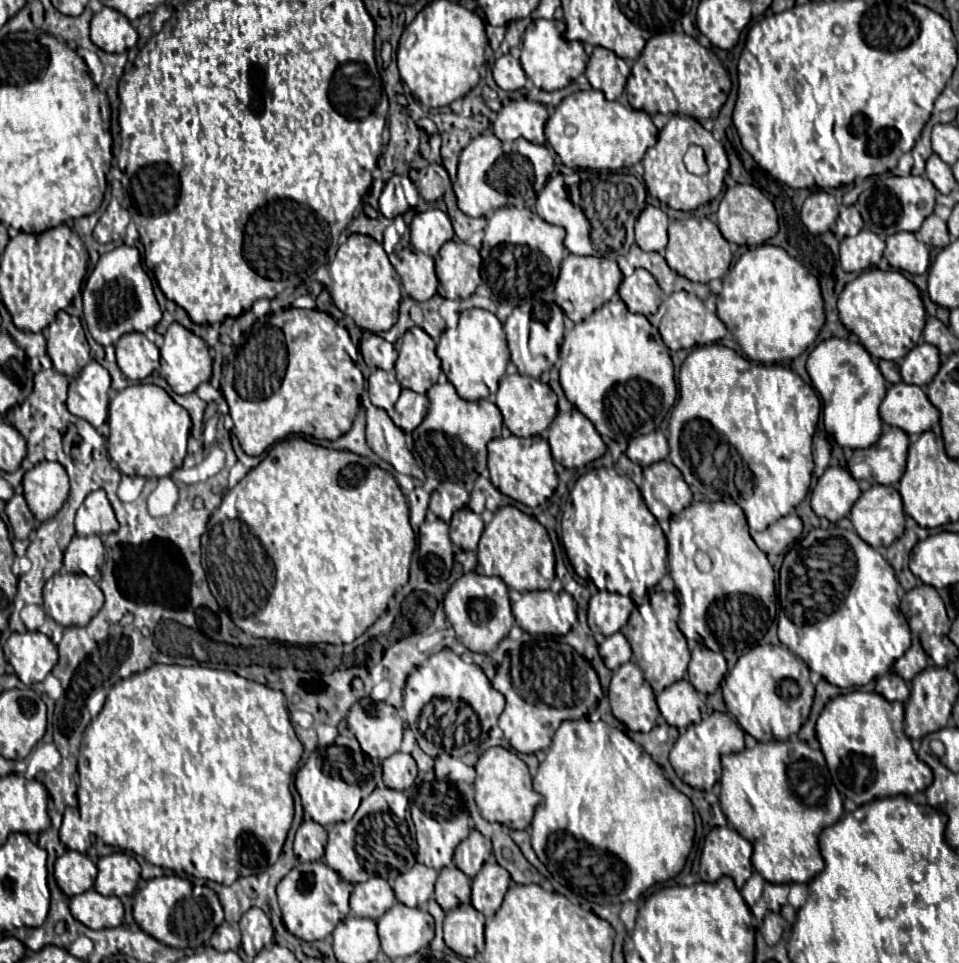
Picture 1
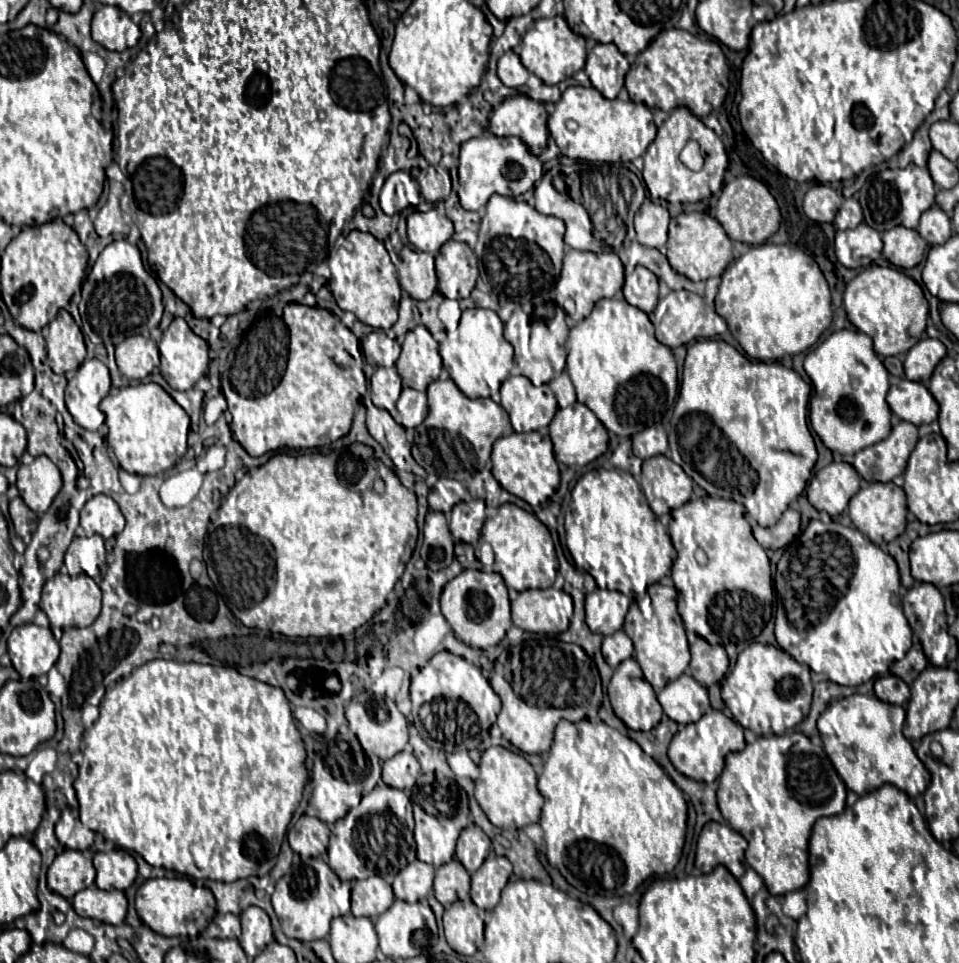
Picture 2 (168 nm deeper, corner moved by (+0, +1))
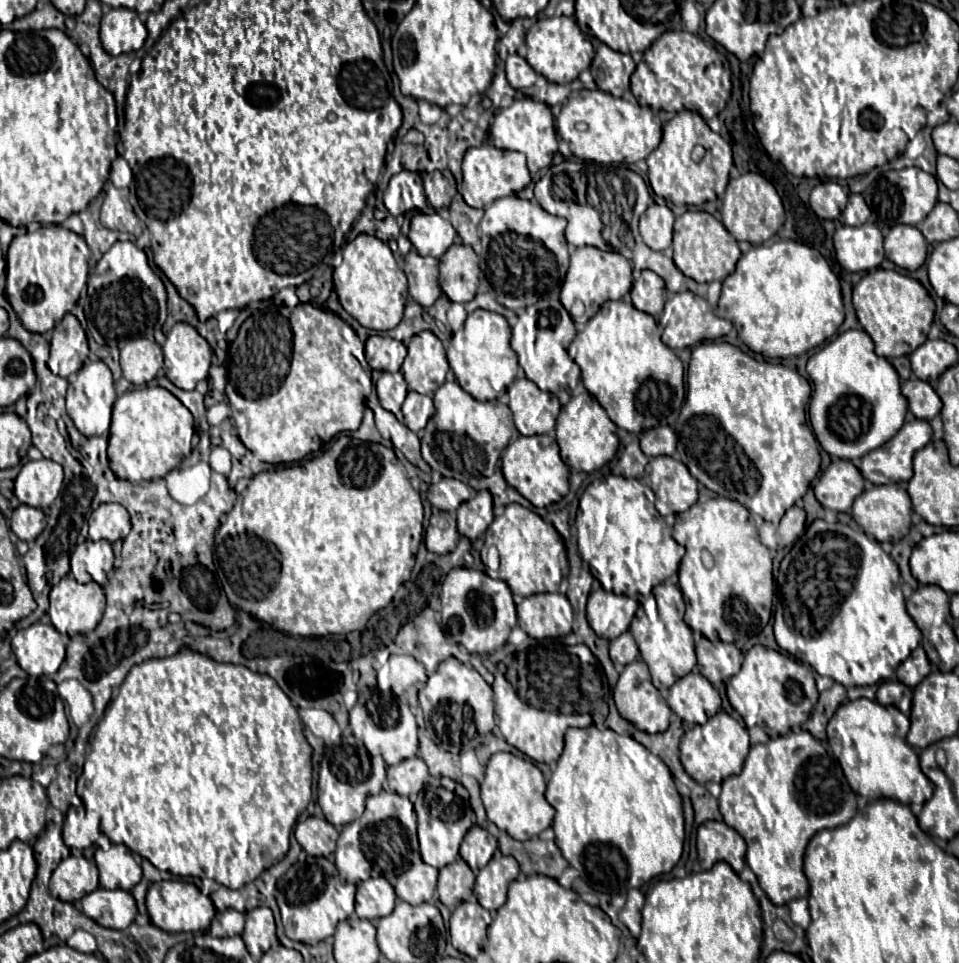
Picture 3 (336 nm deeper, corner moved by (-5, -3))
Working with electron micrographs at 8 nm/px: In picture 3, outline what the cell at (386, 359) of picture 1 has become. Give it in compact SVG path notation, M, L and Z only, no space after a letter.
M372 335L366 341L366 361L376 371L401 372L402 361L406 357L404 343L388 337L388 335Z

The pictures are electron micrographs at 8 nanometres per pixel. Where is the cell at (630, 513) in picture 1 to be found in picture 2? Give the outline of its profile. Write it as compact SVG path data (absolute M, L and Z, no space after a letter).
M619 469L589 471L577 481L571 497L572 513L564 522L567 549L575 565L587 571L601 589L616 590L627 596L629 592L644 594L649 585L671 571L675 559L671 539L631 473Z

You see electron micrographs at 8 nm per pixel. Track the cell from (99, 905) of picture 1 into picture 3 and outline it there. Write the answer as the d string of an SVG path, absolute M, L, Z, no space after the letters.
M96 889L88 893L80 905L92 921L108 929L126 929L138 913L132 893L124 889Z

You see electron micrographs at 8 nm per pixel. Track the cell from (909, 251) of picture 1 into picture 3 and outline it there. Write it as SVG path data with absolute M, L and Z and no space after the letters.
M894 225L884 237L886 257L906 271L916 271L928 255L924 235L912 225Z

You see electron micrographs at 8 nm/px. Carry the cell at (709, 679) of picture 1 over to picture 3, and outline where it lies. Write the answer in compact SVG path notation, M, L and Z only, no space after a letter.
M700 639L696 643L696 655L698 655L698 671L708 677L708 681L728 681L734 673L740 671L742 665L742 653L728 643L722 641L708 641Z

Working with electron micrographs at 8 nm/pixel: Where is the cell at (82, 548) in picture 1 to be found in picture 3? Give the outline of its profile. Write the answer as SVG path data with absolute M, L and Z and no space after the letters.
M86 540L76 546L70 555L70 572L78 583L90 583L100 578L114 567L112 544L106 540L93 542Z

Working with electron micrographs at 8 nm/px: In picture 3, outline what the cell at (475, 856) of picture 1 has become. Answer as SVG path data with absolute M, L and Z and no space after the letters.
M472 825L460 845L460 855L472 867L472 871L478 873L492 859L497 849L498 843L494 835L478 825Z

